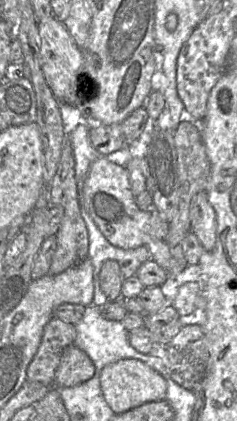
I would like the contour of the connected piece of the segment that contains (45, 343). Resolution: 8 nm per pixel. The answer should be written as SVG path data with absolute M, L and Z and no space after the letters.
M52 317L45 325L41 343L27 368L27 380L40 382L45 386L54 386L56 369L63 350L74 344L76 328Z

